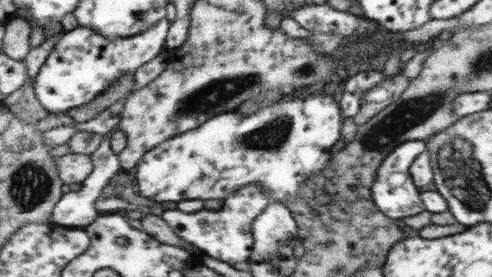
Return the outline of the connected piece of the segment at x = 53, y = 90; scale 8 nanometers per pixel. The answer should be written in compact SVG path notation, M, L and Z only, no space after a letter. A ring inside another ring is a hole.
M169 20L153 26L146 33L112 39L94 28L79 27L68 31L54 47L42 66L35 84L36 96L50 113L67 113L94 102L127 74L134 74L147 62L155 60L167 49L172 24Z

